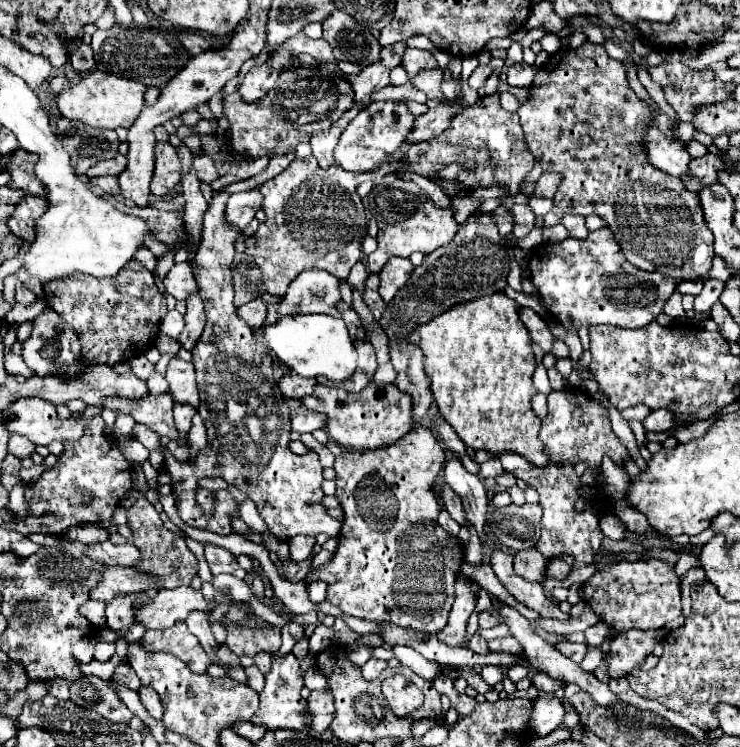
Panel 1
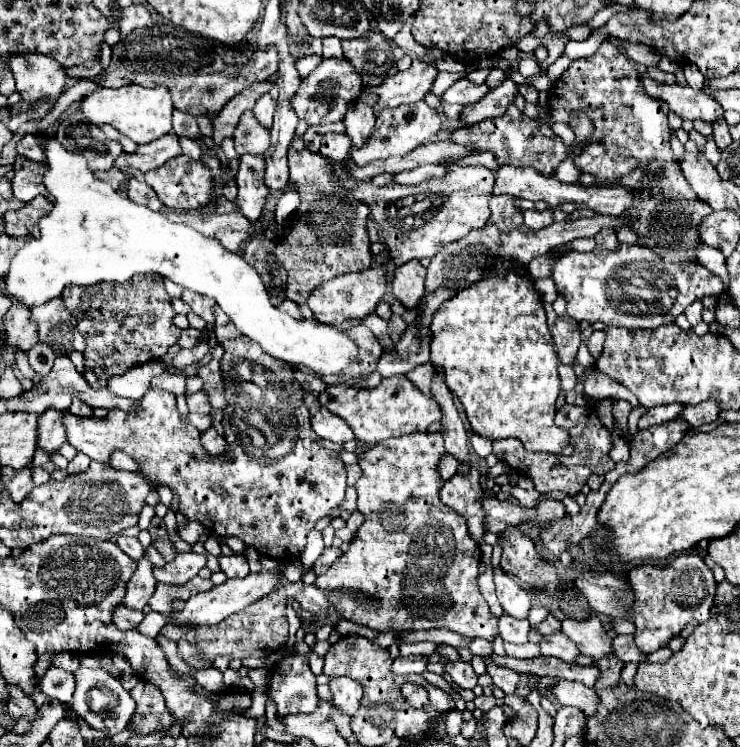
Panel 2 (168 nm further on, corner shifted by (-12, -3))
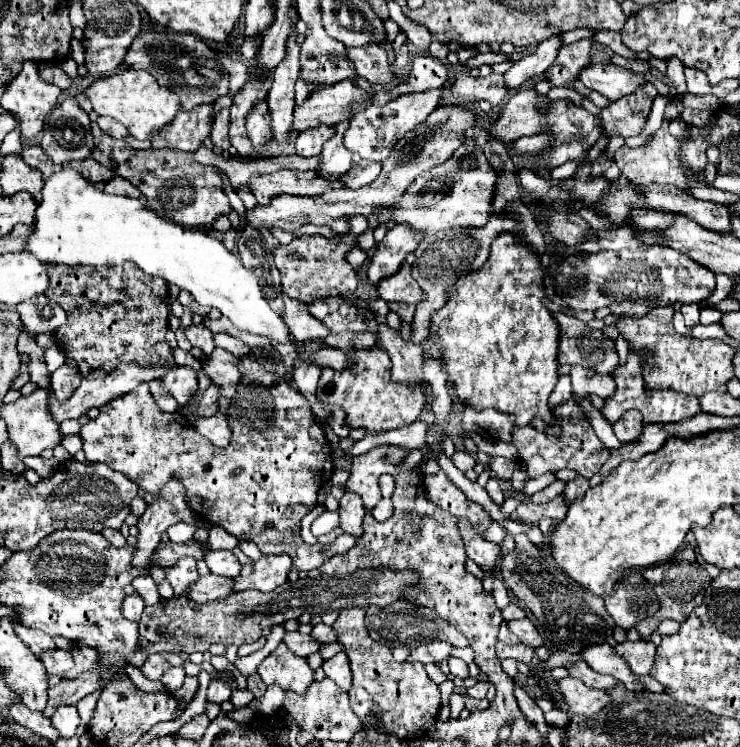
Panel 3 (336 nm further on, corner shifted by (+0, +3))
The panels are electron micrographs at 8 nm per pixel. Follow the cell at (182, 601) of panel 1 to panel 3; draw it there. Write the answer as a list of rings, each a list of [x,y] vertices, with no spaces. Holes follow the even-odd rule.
[[[262,554],[262,558],[256,560],[254,564],[242,566],[240,576],[232,580],[232,592],[242,592],[248,588],[260,592],[272,592],[280,584],[288,582],[290,566],[292,560],[286,554],[278,554],[278,556]]]

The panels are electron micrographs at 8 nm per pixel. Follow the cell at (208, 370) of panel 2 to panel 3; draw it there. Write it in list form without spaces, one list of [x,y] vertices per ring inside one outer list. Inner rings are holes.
[[[214,348],[212,354],[202,360],[202,370],[210,378],[210,382],[220,388],[222,396],[232,396],[234,386],[240,382],[240,372],[238,372],[238,358],[232,356],[224,348]]]

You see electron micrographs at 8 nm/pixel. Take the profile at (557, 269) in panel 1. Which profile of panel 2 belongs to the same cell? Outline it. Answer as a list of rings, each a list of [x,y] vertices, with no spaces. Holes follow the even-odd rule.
[[[620,244],[618,254],[608,254],[608,250],[600,250],[600,246],[586,254],[572,250],[556,260],[552,280],[566,298],[566,312],[574,320],[604,322],[608,326],[636,330],[654,330],[674,322],[686,306],[704,296],[720,296],[724,288],[716,274],[696,262],[658,266],[654,264],[656,260],[662,258],[654,250],[634,244]]]

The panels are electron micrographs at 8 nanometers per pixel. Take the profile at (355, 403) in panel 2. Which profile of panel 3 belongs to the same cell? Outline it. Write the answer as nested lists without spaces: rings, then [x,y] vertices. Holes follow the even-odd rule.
[[[380,348],[356,350],[354,366],[348,370],[322,368],[320,388],[316,396],[320,402],[340,406],[346,412],[346,424],[350,428],[364,428],[368,432],[386,432],[412,424],[418,420],[426,404],[426,396],[424,392],[420,392],[420,388],[416,388],[414,392],[404,384],[392,382],[388,354]]]

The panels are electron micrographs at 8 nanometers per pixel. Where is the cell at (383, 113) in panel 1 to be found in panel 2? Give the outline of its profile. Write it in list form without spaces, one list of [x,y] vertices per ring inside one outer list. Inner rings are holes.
[[[424,100],[414,102],[414,104],[402,104],[396,108],[386,108],[376,116],[376,124],[374,124],[374,132],[368,138],[368,142],[358,148],[352,150],[352,158],[356,164],[368,164],[376,158],[388,158],[388,156],[404,156],[408,152],[412,152],[414,148],[418,148],[420,144],[430,142],[438,132],[440,132],[442,120],[440,114],[430,108]]]

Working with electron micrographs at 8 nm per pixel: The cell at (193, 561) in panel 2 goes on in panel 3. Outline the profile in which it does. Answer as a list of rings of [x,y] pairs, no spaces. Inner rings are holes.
[[[184,556],[184,560],[178,560],[172,568],[164,568],[166,580],[172,584],[176,594],[182,594],[190,582],[194,582],[198,578],[196,572],[196,560],[192,560],[192,556]]]

